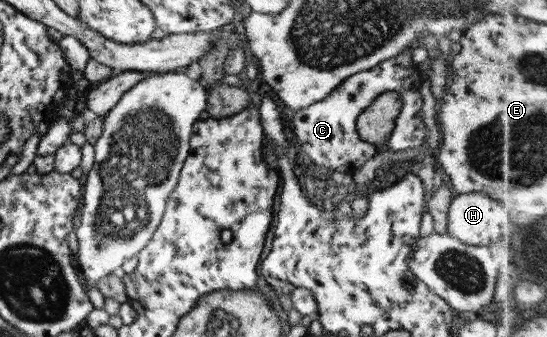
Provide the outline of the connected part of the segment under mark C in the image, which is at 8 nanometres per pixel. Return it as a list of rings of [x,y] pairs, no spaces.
[[[408,48],[395,57],[382,61],[374,69],[346,77],[328,94],[328,97],[304,109],[294,111],[292,132],[300,144],[299,153],[304,160],[318,167],[351,175],[364,161],[376,155],[380,147],[360,139],[355,129],[355,122],[360,112],[385,91],[398,93],[402,100],[402,107],[384,149],[400,151],[400,149],[413,148],[424,143],[426,130],[422,122],[422,113],[420,113],[423,101],[420,88],[424,79],[420,77],[416,66],[411,61],[410,50]]]

